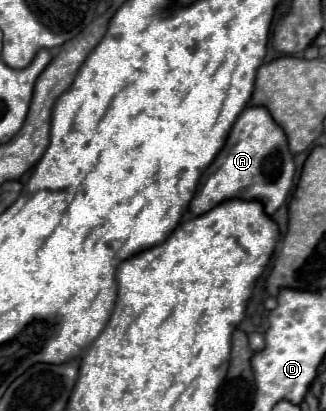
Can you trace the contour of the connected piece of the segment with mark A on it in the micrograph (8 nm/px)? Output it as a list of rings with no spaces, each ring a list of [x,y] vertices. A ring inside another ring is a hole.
[[[248,106],[232,126],[232,132],[222,152],[210,164],[204,178],[200,178],[198,190],[190,202],[190,212],[196,216],[204,214],[216,204],[230,198],[244,198],[244,200],[260,198],[266,204],[264,208],[266,214],[274,214],[284,204],[292,188],[294,174],[296,166],[282,126],[276,124],[268,108]]]

